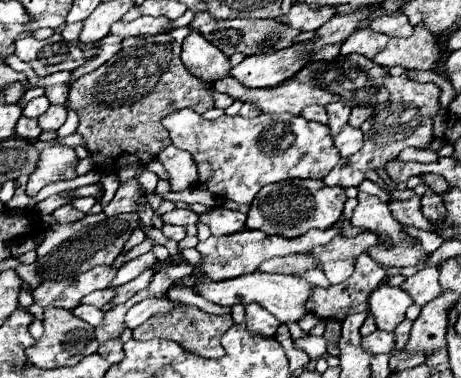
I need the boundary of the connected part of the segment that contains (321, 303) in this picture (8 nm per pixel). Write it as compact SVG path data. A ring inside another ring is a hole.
M367 252L363 256L357 256L357 264L353 270L353 276L341 284L329 286L329 288L313 288L313 296L309 296L309 312L323 318L323 320L343 320L345 316L351 316L355 312L367 312L369 310L369 294L385 280L385 268L377 264Z

